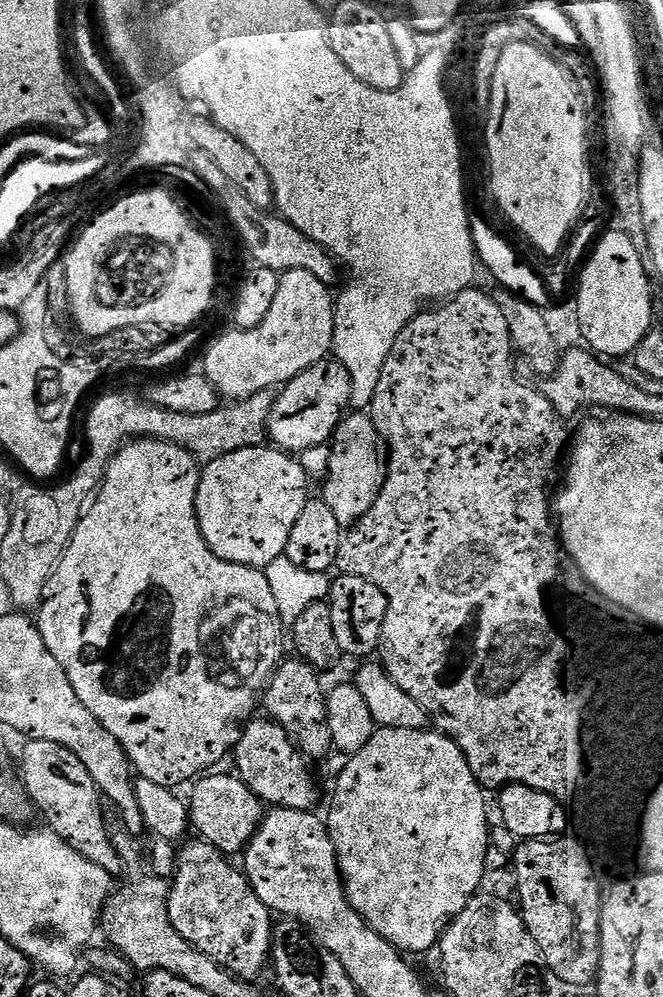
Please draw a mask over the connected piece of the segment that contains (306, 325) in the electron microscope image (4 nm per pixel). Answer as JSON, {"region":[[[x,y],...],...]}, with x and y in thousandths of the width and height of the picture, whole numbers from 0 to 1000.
{"region":[[[462,271],[427,274],[419,283],[419,295],[413,295],[413,304],[407,306],[407,315],[395,319],[391,327],[373,331],[348,331],[315,347],[314,354],[308,357],[305,373],[332,397],[354,403],[377,399],[377,395],[389,395],[389,391],[421,390],[436,385],[456,371],[474,367],[474,363],[490,360],[501,351],[507,314],[502,294],[495,293],[499,293],[496,286],[480,283],[480,279],[474,279],[474,275],[466,275]]]}

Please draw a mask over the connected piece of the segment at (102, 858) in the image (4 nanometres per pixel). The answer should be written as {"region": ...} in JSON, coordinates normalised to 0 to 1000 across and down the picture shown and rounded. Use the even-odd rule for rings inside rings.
{"region":[[[44,741],[33,761],[33,777],[42,799],[53,804],[59,817],[72,821],[71,829],[124,860],[160,873],[170,881],[179,880],[189,860],[166,847],[151,811],[151,792],[142,780],[136,780],[136,772],[118,764],[113,756],[100,752],[100,748],[87,748],[87,744]]]}

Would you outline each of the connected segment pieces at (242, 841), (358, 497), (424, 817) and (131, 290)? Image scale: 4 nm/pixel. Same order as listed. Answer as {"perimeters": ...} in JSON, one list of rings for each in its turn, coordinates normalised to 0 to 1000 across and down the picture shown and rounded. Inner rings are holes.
{"perimeters":[[[[309,776],[294,783],[296,791],[290,794],[290,802],[287,801],[287,826],[291,831],[296,830],[303,840],[321,847],[330,855],[339,859],[350,861],[357,857],[367,856],[373,852],[374,846],[383,841],[383,837],[392,831],[392,824],[401,817],[400,807],[391,798],[376,792],[362,781],[360,777],[350,778],[320,778],[326,776]]],[[[543,411],[520,416],[498,442],[495,471],[486,493],[492,508],[498,508],[498,513],[510,519],[514,528],[535,526],[549,519],[552,512],[558,512],[558,508],[564,508],[579,486],[581,476],[582,465],[576,460],[576,442],[567,433],[560,416]]],[[[569,729],[567,735],[523,763],[525,767],[513,774],[507,782],[507,795],[501,798],[501,811],[492,817],[495,835],[507,850],[507,860],[513,863],[513,877],[519,881],[519,890],[525,893],[525,902],[543,914],[561,932],[582,941],[605,956],[646,955],[659,950],[671,933],[682,926],[683,919],[712,904],[725,894],[724,886],[733,881],[730,866],[739,842],[736,842],[736,806],[730,803],[732,791],[721,785],[709,772],[700,753],[676,738],[662,732],[606,732],[605,730]]],[[[195,240],[186,247],[164,252],[155,258],[145,274],[145,294],[152,305],[161,309],[201,309],[204,305],[214,305],[237,297],[258,273],[259,253],[249,245]]]]}

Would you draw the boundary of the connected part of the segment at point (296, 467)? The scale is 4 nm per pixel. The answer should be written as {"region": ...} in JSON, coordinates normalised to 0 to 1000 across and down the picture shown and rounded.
{"region":[[[415,447],[353,451],[353,455],[312,462],[302,474],[296,496],[296,519],[308,543],[317,552],[323,552],[323,556],[329,556],[329,560],[341,564],[403,571],[407,564],[428,558],[437,532],[443,532],[443,524],[449,524],[449,516],[456,516],[456,508],[462,508],[468,499],[465,481],[468,482],[468,475],[459,470],[457,464],[442,454],[425,453]]]}

